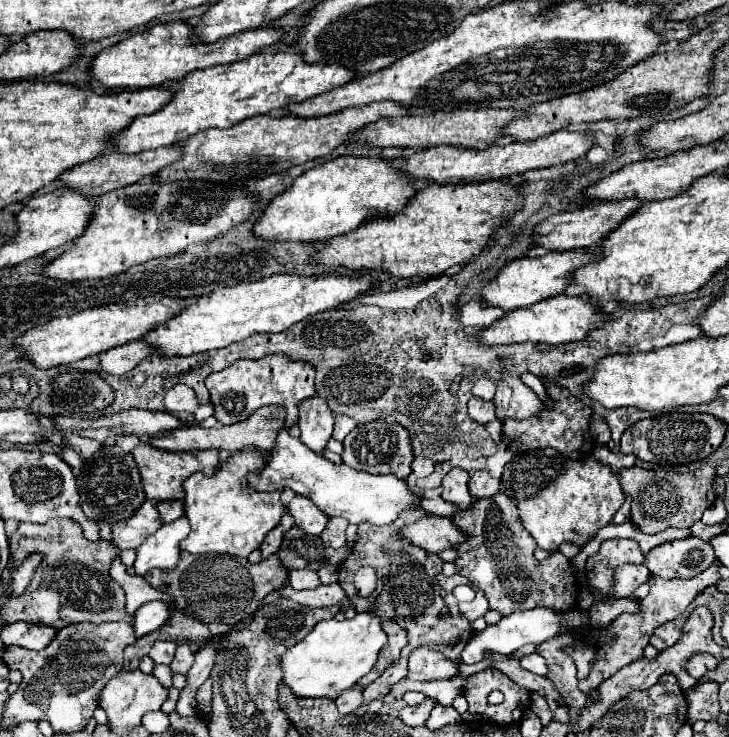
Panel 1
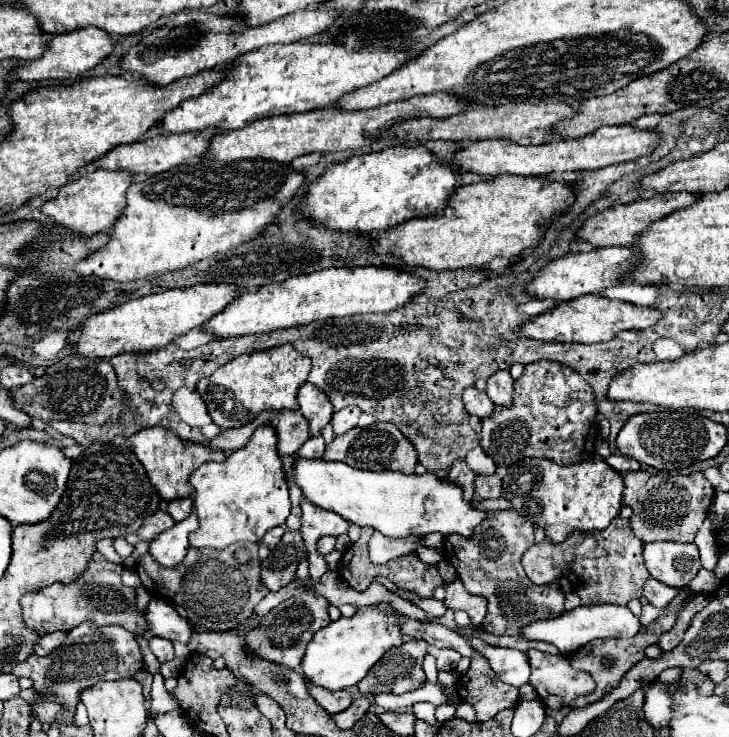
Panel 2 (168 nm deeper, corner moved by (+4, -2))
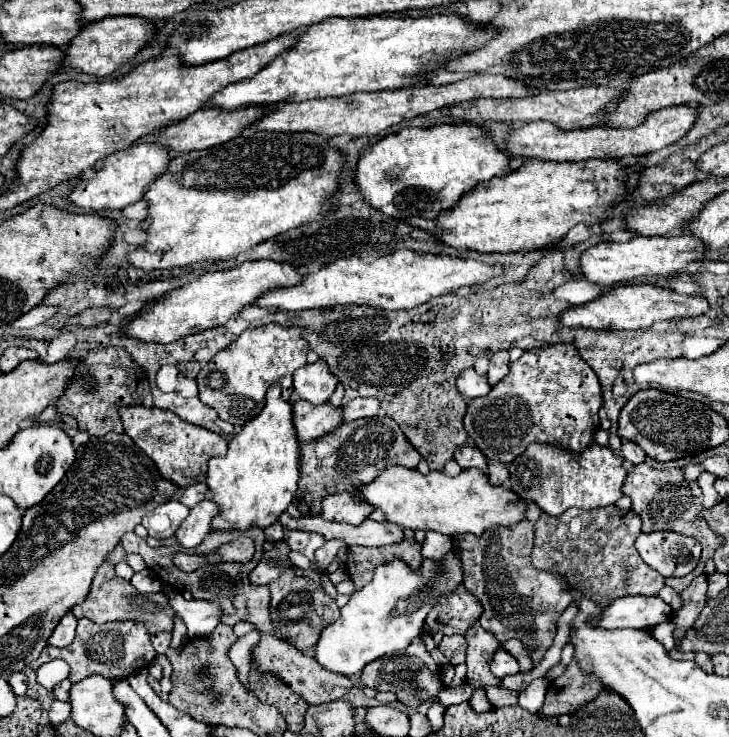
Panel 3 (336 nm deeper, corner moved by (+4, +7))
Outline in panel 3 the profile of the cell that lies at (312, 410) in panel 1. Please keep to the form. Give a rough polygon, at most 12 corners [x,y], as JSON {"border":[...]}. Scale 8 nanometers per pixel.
{"border":[[325,360],[299,368],[293,386],[299,398],[323,404],[337,378]]}

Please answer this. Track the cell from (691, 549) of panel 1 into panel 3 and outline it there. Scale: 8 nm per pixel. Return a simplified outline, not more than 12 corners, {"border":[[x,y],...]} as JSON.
{"border":[[641,532],[635,548],[661,576],[699,564],[703,546],[677,532]]}

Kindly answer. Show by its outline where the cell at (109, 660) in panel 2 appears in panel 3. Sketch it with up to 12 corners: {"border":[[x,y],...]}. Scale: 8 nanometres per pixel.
{"border":[[79,618],[71,646],[29,664],[61,658],[71,682],[109,680],[147,668],[157,652],[145,624]]}

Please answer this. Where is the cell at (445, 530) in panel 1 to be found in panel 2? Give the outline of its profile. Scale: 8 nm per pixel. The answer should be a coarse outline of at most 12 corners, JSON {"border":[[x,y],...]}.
{"border":[[373,533],[369,557],[383,565],[401,555],[417,553],[423,537],[391,539]]}

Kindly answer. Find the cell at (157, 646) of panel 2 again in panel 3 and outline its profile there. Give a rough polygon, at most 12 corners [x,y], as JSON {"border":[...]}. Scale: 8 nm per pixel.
{"border":[[169,632],[153,634],[151,642],[157,654],[165,654],[171,642]]}

